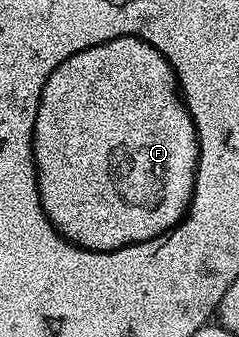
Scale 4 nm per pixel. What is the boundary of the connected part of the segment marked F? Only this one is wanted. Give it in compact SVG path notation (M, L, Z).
M121 35L92 45L80 53L72 53L72 57L56 65L40 93L34 126L34 167L38 170L38 192L44 213L59 235L78 247L86 247L90 251L115 251L133 243L156 239L171 231L182 222L194 195L194 178L198 172L198 134L182 92L178 90L178 78L175 77L170 62L151 43L145 43L135 35Z

